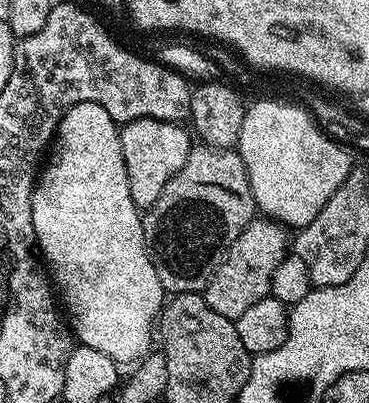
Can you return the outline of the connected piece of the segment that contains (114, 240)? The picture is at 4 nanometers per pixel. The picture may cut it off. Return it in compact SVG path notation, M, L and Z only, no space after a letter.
M82 101L73 107L69 107L59 121L59 127L55 130L53 144L49 149L49 156L38 174L35 188L31 190L31 210L33 211L35 244L42 260L45 262L46 268L49 270L50 280L53 282L54 288L65 306L65 313L69 318L69 328L74 340L85 347L94 347L95 350L101 351L104 355L109 355L109 359L114 361L138 363L148 353L152 352L153 334L157 329L157 318L165 304L165 290L161 287L161 279L157 279L157 271L153 271L153 263L147 254L145 239L143 238L141 210L138 205L133 203L133 195L129 195L129 175L125 171L125 159L121 155L119 130L120 126L109 115L109 111L105 111L105 107L101 107L97 103Z

